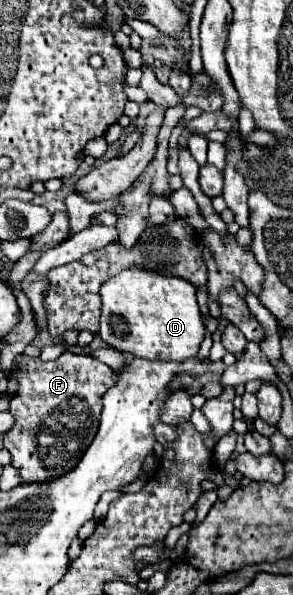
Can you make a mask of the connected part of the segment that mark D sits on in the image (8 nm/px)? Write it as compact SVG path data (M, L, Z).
M125 270L125 272L113 276L113 280L109 280L101 288L103 310L101 310L99 336L111 348L115 348L123 354L145 358L145 360L183 362L187 358L193 358L199 352L199 346L205 338L205 324L203 324L195 294L197 292L195 292L193 284L189 284L187 280L181 280L175 276L161 276L161 274L145 272L145 270Z

